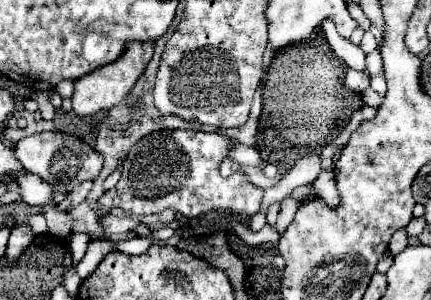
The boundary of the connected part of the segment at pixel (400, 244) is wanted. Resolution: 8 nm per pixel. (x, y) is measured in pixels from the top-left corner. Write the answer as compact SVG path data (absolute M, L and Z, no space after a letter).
M400 229L400 231L396 231L396 233L392 235L388 251L390 251L392 255L398 255L398 253L404 251L406 247L408 247L408 233L406 233L406 229Z

